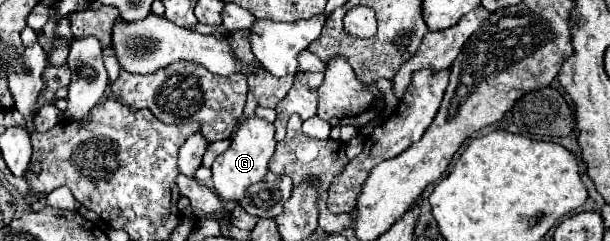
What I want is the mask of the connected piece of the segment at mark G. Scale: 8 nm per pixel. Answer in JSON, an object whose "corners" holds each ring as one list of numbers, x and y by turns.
{"corners":[[251,117,247,119,245,123,241,123,239,131,235,133,233,141,231,141,231,147,219,155,211,167,213,171,213,185,215,185,215,191,217,195,223,199,223,201,235,201,239,203,239,199,243,199,243,195,247,193,247,189,259,181,263,181,263,177,267,175,269,167,269,159,273,157,275,153,275,127,259,117]]}

